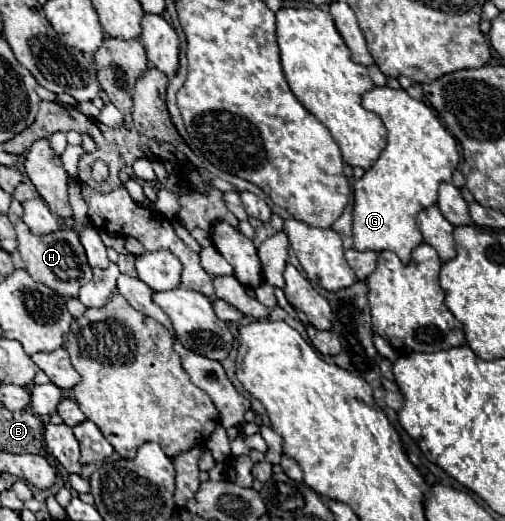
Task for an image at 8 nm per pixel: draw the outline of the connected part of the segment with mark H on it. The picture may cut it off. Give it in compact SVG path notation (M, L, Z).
M76 177L70 179L68 195L70 195L72 211L74 211L74 225L72 227L62 227L62 229L58 229L50 235L38 237L38 235L32 235L30 229L26 229L24 223L18 223L16 233L18 233L18 243L20 243L18 251L22 255L22 261L26 263L26 271L34 277L34 281L40 281L40 283L48 285L58 295L76 297L78 289L82 285L82 279L88 281L88 277L90 277L90 267L88 267L88 261L86 261L86 253L84 253L84 247L80 243L80 235L86 227L88 215L86 215L86 203L80 195L80 181Z

